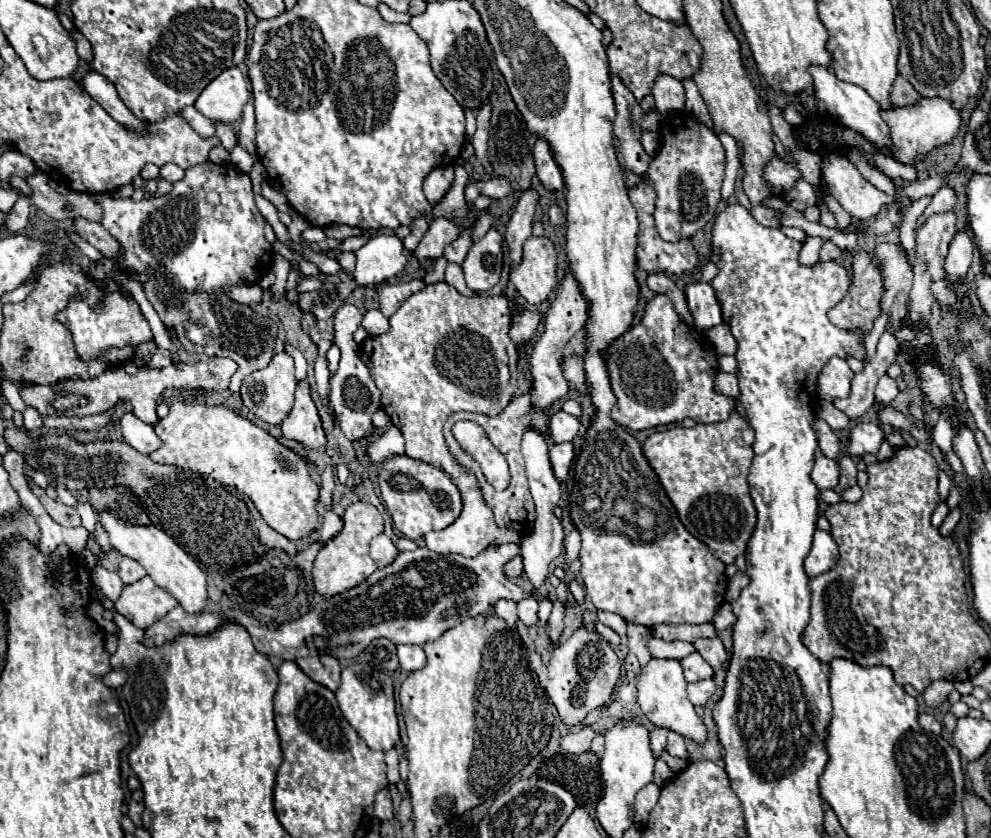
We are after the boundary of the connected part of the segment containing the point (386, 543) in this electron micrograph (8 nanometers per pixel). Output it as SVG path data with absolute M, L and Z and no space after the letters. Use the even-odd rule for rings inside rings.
M377 535L371 541L369 553L371 553L371 559L377 563L377 567L387 567L397 557L397 549L387 535Z

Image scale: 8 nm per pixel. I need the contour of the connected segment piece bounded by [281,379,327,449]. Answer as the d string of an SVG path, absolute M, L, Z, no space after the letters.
M301 379L297 383L297 391L295 391L295 405L289 411L289 415L285 417L285 421L281 423L283 435L289 439L297 439L303 445L307 445L309 449L317 449L317 447L325 447L327 445L327 437L321 425L321 417L317 413L317 407L311 399L311 389L309 389L309 381Z

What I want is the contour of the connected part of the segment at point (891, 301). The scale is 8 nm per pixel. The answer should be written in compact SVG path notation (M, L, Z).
M893 243L877 245L877 257L881 261L881 269L885 277L885 295L881 301L881 309L887 311L891 317L887 329L893 329L893 325L899 323L905 315L905 301L911 289L913 271L899 245Z

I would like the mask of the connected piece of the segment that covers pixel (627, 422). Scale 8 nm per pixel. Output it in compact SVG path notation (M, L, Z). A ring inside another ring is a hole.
M655 295L645 307L641 323L633 325L627 333L607 345L605 363L611 389L617 399L611 409L611 419L629 431L643 431L659 425L681 423L685 417L691 417L695 423L719 423L725 421L735 407L735 399L723 397L713 389L719 365L711 341L681 321L667 295Z

